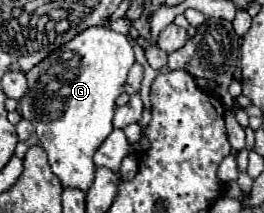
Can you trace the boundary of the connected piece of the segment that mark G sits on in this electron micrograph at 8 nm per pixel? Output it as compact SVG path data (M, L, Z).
M98 26L80 32L76 38L56 48L40 64L36 64L32 70L26 72L28 92L20 100L20 114L22 118L34 124L40 146L48 154L50 168L60 178L64 188L78 188L82 192L88 192L90 184L94 182L96 164L92 162L92 156L100 148L100 144L108 138L108 134L114 130L112 116L116 110L116 98L124 92L126 76L132 64L134 64L134 50L128 38L114 32L108 26Z

